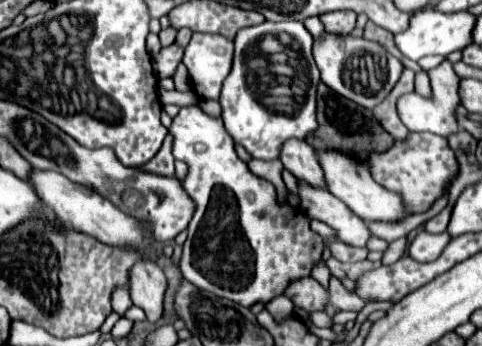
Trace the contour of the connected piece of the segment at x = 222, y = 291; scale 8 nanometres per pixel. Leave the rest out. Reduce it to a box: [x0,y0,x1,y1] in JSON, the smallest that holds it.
[170,106,324,308]

